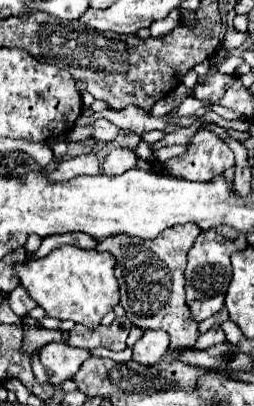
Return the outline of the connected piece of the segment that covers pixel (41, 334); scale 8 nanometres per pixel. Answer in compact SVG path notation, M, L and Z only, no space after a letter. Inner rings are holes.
M25 327L25 343L23 343L23 351L25 353L31 353L51 341L61 341L65 343L63 339L63 333L61 331L49 331L49 329L37 329L37 327Z

